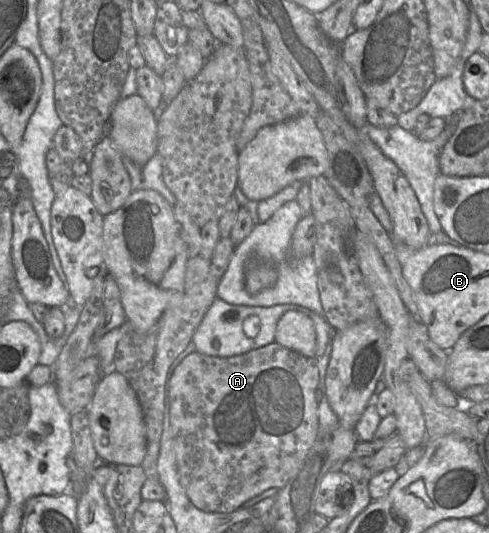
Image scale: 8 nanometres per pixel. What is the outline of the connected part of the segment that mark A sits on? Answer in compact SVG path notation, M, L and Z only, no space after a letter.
M277 342L232 357L216 357L194 352L175 368L170 379L170 427L172 450L175 455L181 486L192 504L204 512L230 513L246 501L270 488L281 489L295 473L300 463L318 440L319 418L315 391L319 384L318 359L306 357Z

